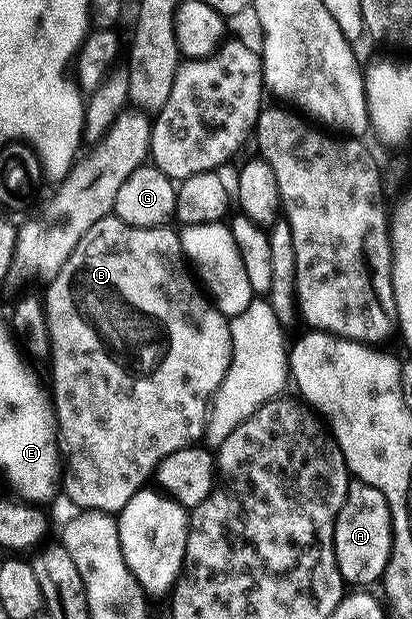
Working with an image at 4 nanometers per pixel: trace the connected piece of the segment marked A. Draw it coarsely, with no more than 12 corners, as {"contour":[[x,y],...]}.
{"contour":[[350,481],[334,521],[343,583],[370,588],[393,539],[380,488]]}

